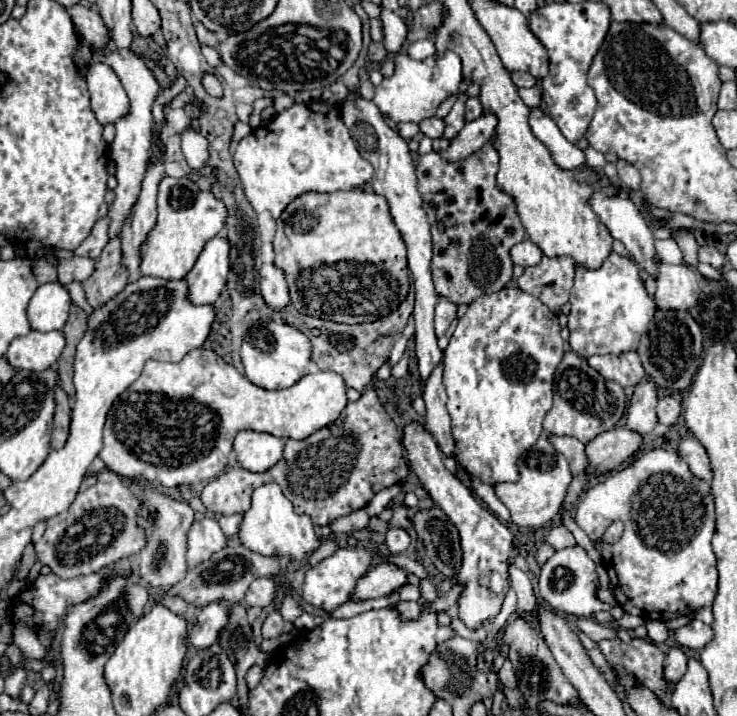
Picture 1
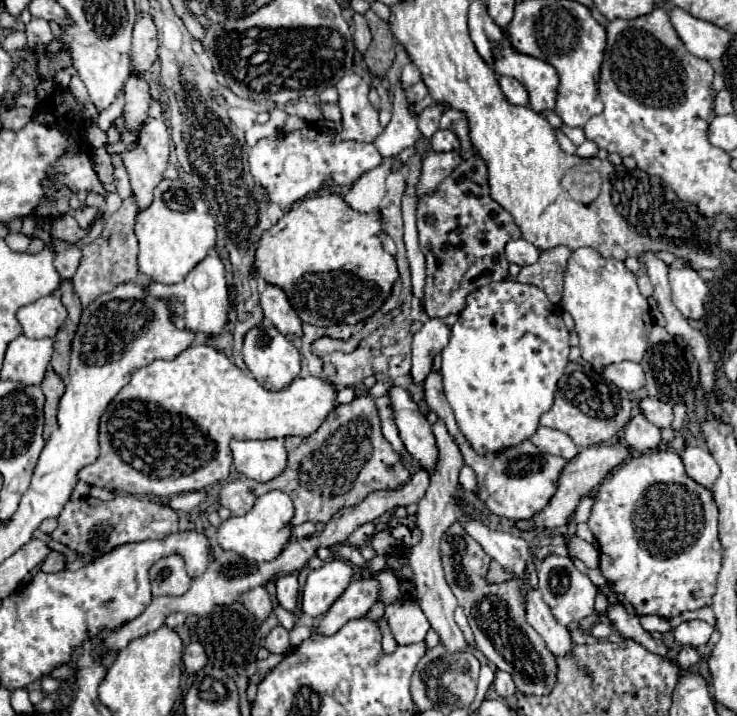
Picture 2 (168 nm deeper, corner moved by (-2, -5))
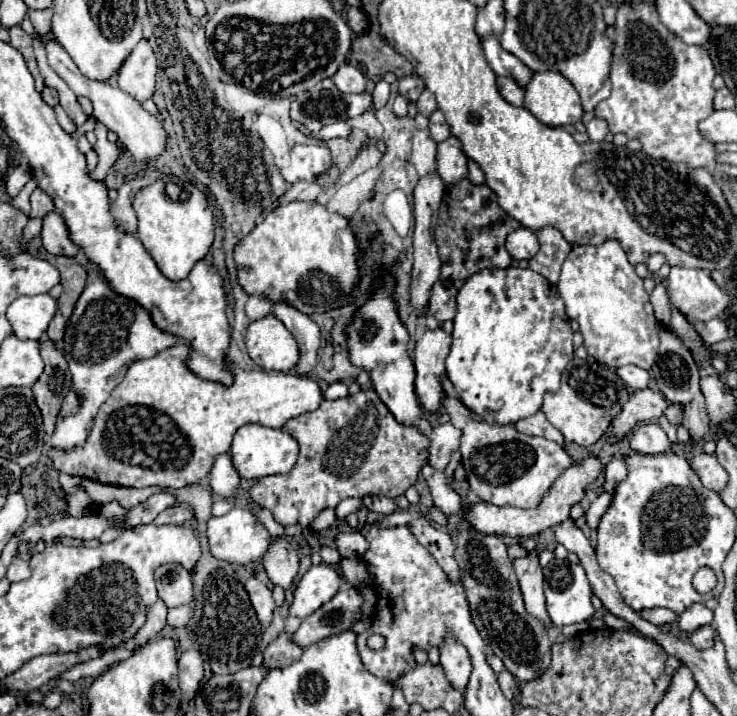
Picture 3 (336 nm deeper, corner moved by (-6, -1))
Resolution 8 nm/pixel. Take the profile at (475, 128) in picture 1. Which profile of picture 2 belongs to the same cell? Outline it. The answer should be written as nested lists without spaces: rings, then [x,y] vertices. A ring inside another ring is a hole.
[[[430,151],[428,157],[424,157],[422,173],[416,183],[416,199],[432,195],[436,187],[458,167],[460,161],[462,161],[460,151],[452,151],[452,153]]]

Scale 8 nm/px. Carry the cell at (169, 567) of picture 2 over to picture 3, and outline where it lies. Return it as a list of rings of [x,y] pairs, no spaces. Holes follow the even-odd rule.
[[[166,563],[156,569],[156,587],[158,587],[158,597],[168,607],[186,605],[192,601],[192,575],[190,571],[186,571],[176,563]]]

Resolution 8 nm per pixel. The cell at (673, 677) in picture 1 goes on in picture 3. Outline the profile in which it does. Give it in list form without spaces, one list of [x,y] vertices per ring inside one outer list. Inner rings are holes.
[[[706,625],[706,627],[700,627],[698,631],[694,631],[694,633],[690,635],[690,643],[692,643],[698,651],[704,651],[704,649],[712,647],[714,637],[716,637],[714,629],[712,629],[710,625]]]

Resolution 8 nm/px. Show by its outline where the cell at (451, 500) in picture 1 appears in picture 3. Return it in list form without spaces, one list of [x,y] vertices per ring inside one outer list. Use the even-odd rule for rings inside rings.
[[[384,277],[382,289],[378,289],[370,301],[356,311],[354,321],[348,325],[348,349],[350,349],[350,361],[370,373],[370,379],[374,383],[374,391],[380,395],[382,403],[392,411],[398,423],[404,423],[408,427],[418,427],[424,419],[424,411],[416,399],[414,389],[414,363],[408,357],[408,331],[398,319],[396,303],[392,299],[392,277]]]

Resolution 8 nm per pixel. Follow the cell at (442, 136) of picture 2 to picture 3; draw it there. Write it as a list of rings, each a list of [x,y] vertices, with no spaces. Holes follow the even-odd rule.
[[[454,135],[438,143],[438,173],[444,179],[444,183],[456,183],[462,177],[466,177],[466,155],[462,151],[460,139]]]

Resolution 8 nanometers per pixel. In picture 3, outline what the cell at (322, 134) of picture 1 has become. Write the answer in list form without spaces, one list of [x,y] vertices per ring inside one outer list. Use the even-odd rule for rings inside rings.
[[[322,143],[294,145],[290,149],[288,165],[280,167],[280,173],[288,185],[298,181],[312,181],[330,165],[330,149]]]

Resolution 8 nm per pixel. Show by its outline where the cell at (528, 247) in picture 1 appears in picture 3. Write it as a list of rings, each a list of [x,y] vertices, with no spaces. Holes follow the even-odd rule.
[[[520,227],[520,229],[516,229],[508,235],[506,249],[508,249],[508,253],[512,255],[514,261],[532,259],[536,255],[536,251],[540,249],[540,243],[538,243],[534,231],[530,231],[526,227]]]

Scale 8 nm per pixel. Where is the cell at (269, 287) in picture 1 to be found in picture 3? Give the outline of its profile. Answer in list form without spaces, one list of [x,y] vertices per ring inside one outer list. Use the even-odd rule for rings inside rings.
[[[280,301],[274,303],[274,317],[278,317],[284,327],[292,333],[292,337],[298,343],[300,349],[300,361],[298,361],[298,373],[306,375],[316,365],[316,351],[320,343],[320,329],[318,325],[298,309],[290,307],[288,303]]]

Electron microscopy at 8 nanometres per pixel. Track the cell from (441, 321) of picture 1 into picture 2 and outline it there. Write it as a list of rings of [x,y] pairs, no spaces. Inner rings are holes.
[[[428,319],[420,331],[414,333],[412,341],[412,381],[422,385],[432,369],[434,357],[448,345],[450,329],[442,319]]]

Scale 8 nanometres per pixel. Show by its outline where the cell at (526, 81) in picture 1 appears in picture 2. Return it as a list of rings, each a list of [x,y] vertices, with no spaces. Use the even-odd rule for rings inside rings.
[[[498,77],[498,83],[500,83],[500,89],[506,97],[508,103],[512,105],[526,105],[528,103],[528,91],[524,89],[524,85],[520,81],[516,81],[514,77]]]

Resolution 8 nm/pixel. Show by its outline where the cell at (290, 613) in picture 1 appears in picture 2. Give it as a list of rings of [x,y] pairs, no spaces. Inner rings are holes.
[[[280,575],[276,579],[276,597],[280,605],[284,605],[288,611],[296,609],[298,603],[298,579],[296,575]]]

